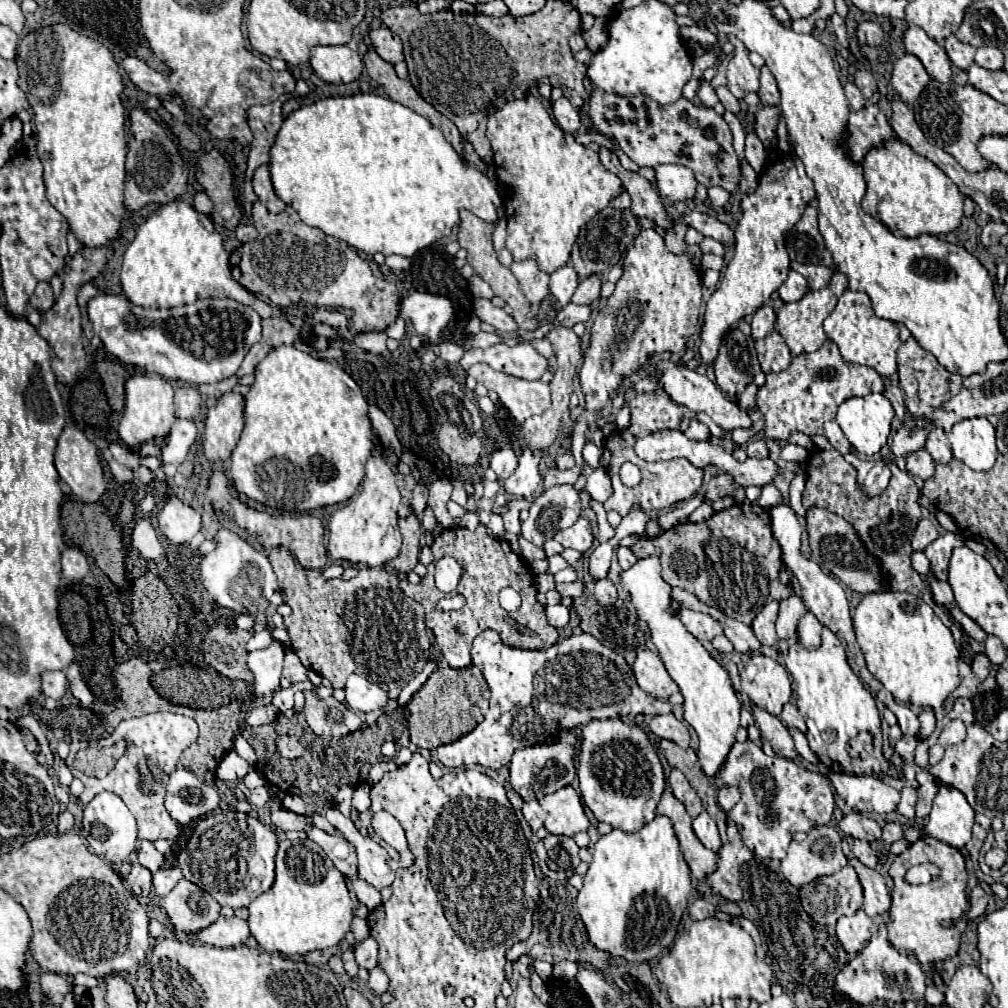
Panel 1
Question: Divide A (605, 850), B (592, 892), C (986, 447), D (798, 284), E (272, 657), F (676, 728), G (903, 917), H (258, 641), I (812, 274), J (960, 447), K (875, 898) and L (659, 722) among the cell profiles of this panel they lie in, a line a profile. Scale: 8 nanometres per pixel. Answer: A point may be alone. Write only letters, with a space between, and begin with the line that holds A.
A B
C J
D
E
F L
G
H
I
K

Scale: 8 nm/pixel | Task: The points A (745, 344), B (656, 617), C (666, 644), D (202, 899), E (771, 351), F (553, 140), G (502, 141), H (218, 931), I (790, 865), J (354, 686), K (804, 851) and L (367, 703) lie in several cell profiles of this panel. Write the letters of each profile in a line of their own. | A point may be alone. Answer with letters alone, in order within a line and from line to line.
A
B C
D
E
F G
H
I K
J L

